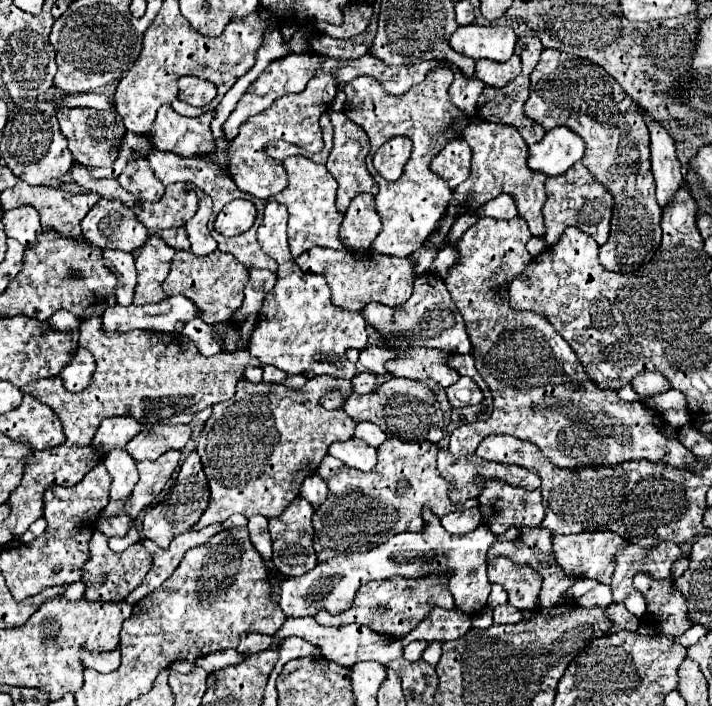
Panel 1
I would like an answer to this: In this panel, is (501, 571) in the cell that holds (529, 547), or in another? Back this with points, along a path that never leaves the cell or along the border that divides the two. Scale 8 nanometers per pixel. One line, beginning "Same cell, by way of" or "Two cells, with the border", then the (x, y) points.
Two cells, with the border (487, 563), (493, 563), (499, 557), (504, 557), (514, 562), (515, 565), (531, 566), (531, 569), (534, 569), (534, 572), (538, 573), (539, 576)

